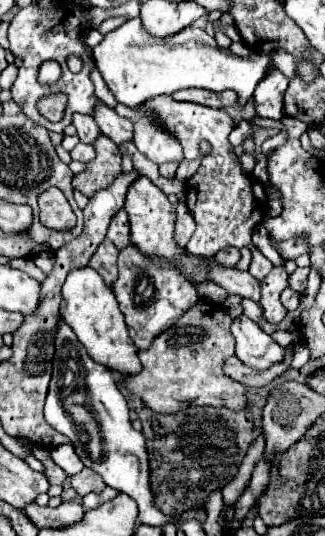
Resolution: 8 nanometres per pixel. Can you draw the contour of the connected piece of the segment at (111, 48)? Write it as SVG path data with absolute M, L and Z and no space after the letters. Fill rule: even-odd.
M132 18L120 28L108 32L104 40L94 46L94 62L108 84L114 98L124 106L138 106L144 100L160 94L174 94L182 88L206 88L214 92L234 90L238 104L244 106L252 98L258 80L272 66L270 56L252 52L248 58L238 58L230 50L222 50L214 36L202 28L188 26L164 40L148 36L140 18Z

